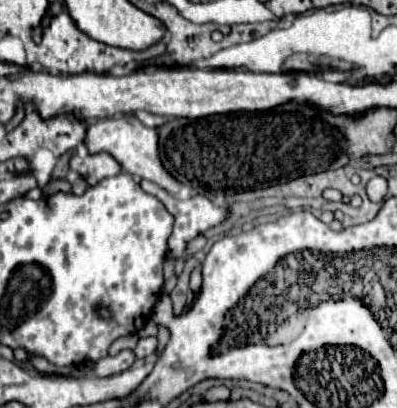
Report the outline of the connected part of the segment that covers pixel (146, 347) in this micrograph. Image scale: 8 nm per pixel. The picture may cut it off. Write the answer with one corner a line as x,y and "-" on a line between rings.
143,337
143,339
139,339
139,343
135,347
137,359
143,359
143,357
155,353
155,349
157,349
157,337

